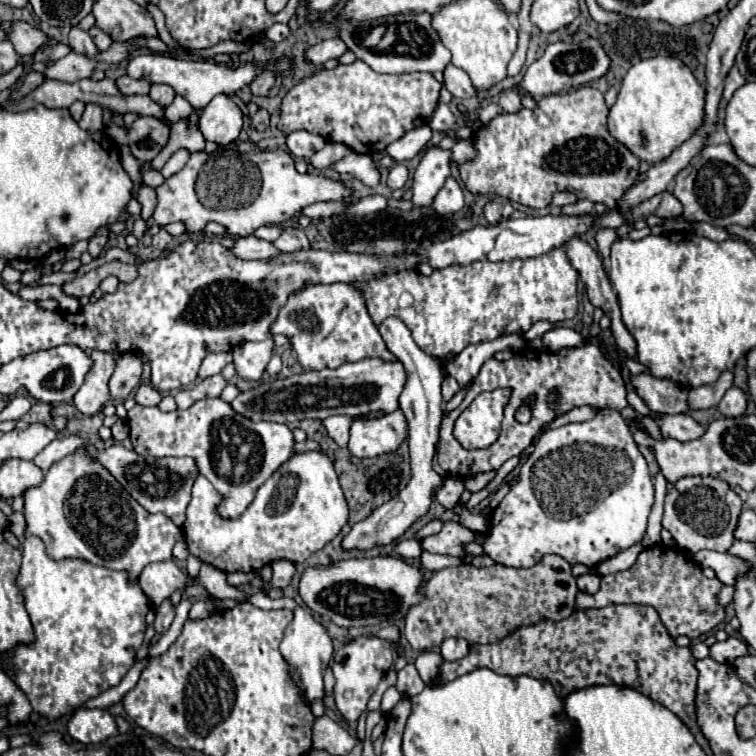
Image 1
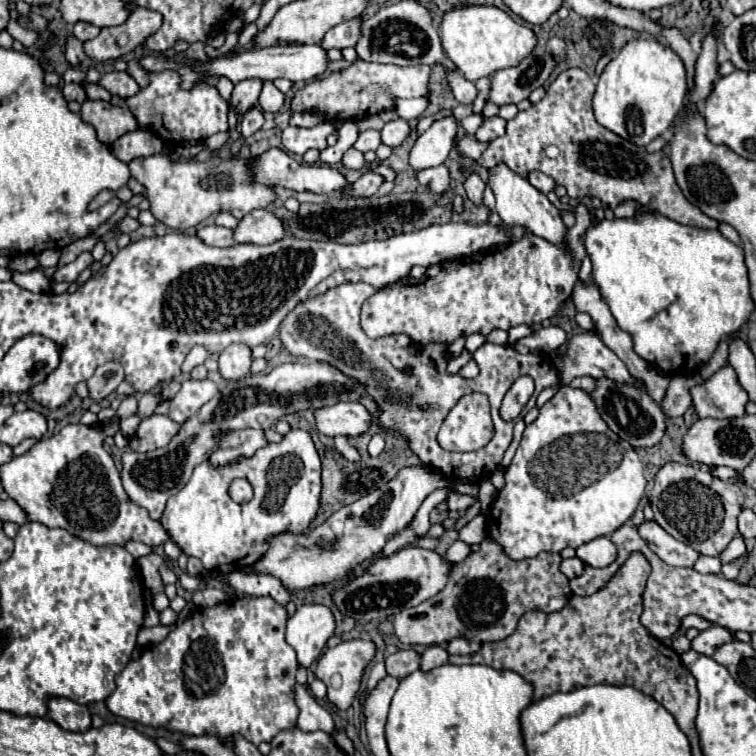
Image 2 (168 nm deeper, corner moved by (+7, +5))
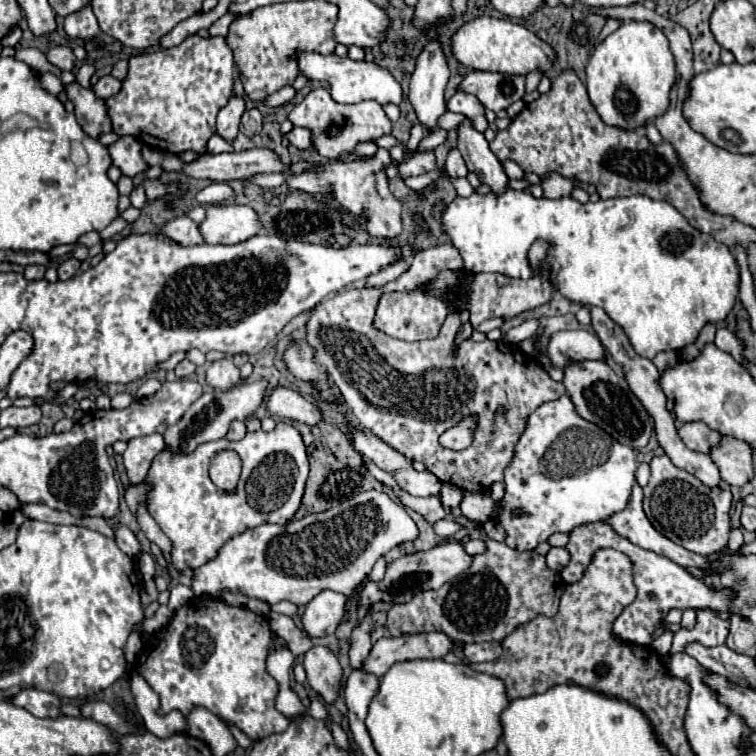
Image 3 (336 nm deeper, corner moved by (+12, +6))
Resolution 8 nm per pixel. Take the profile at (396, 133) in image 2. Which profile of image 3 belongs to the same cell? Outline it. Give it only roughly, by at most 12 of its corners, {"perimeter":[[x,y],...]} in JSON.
{"perimeter":[[312,90],[288,120],[314,150],[348,158],[358,142],[392,134],[378,102],[338,104]]}

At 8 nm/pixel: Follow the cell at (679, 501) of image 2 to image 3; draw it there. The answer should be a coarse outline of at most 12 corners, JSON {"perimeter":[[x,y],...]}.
{"perimeter":[[666,454],[650,462],[644,512],[700,556],[724,550],[732,492]]}

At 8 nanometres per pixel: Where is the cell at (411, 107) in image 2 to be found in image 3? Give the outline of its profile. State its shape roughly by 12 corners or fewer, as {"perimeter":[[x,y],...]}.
{"perimeter":[[294,52],[300,74],[326,80],[340,104],[400,104],[394,76],[372,62]]}

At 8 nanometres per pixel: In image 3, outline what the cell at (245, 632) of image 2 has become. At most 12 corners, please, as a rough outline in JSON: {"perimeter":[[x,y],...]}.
{"perimeter":[[194,598],[136,672],[158,714],[196,706],[256,742],[290,720],[264,616]]}

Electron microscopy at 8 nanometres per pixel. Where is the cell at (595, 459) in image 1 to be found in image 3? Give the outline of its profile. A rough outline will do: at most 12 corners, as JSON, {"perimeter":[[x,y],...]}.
{"perimeter":[[568,394],[526,420],[498,524],[514,550],[626,508],[636,454]]}

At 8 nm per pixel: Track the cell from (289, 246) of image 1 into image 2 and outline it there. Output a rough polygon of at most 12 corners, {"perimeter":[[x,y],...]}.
{"perimeter":[[255,209],[233,229],[235,243],[269,245],[285,237],[283,223]]}

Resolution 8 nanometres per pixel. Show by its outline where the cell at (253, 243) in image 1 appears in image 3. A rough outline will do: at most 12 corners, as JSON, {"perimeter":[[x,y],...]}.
{"perimeter":[[184,216],[168,222],[164,234],[182,246],[204,244],[200,226]]}

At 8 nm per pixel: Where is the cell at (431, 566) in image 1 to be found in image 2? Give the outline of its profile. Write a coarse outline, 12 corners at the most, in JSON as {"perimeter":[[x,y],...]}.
{"perimeter":[[455,541],[445,557],[451,563],[465,559],[471,549],[467,543]]}

